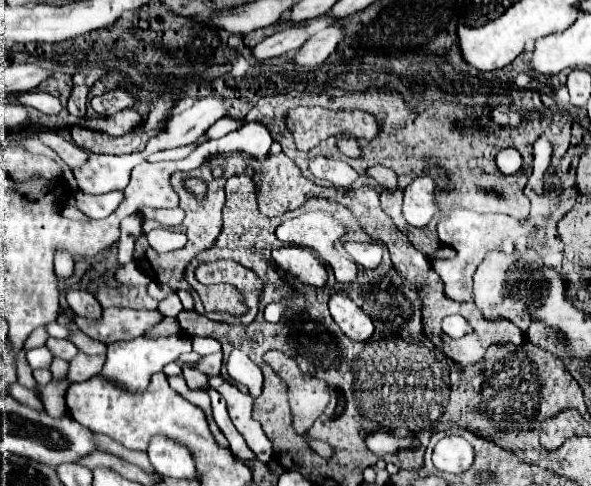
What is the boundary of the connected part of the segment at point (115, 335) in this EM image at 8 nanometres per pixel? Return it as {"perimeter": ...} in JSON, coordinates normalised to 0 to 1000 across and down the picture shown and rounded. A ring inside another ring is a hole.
{"perimeter":[[[184,632],[174,636],[171,656],[147,656],[127,648],[127,669],[147,685],[154,698],[174,702],[174,706],[195,706],[195,702],[218,702],[225,693],[235,693],[259,677],[276,648],[262,636],[212,636],[212,632]]]}

